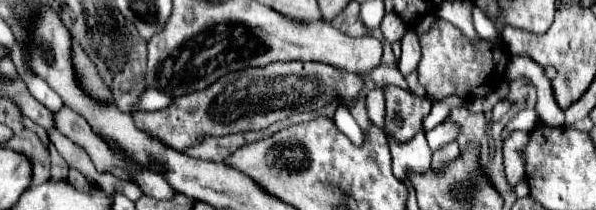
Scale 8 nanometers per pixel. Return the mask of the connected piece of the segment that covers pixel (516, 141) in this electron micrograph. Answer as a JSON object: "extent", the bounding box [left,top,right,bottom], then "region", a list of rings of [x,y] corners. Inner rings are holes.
{"extent":[504,133,526,187],"region":[[[512,133],[510,139],[504,141],[504,171],[506,179],[512,187],[516,187],[518,181],[524,179],[524,167],[522,167],[522,149],[526,145],[524,133]]]}

